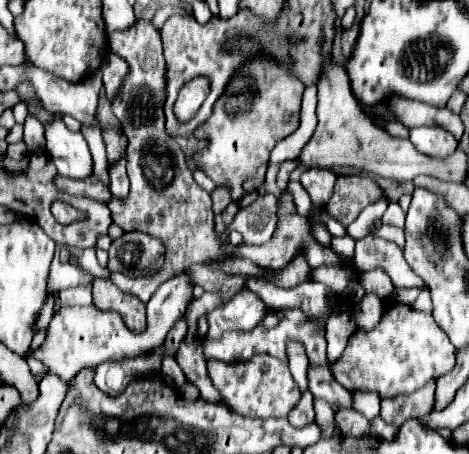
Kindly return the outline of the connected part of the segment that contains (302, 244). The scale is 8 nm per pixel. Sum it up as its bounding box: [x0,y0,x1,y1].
[253,190,353,270]

